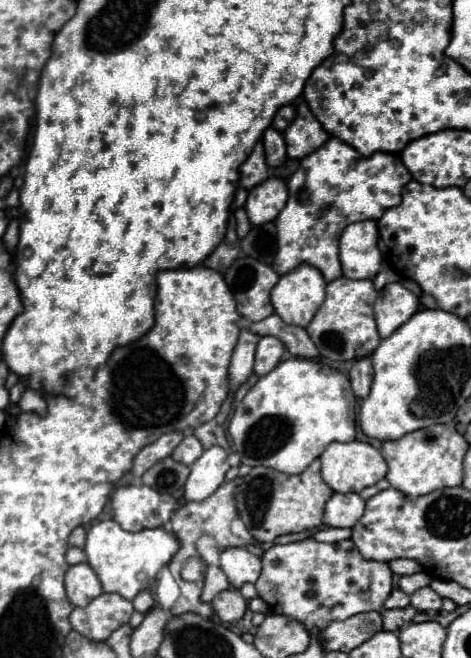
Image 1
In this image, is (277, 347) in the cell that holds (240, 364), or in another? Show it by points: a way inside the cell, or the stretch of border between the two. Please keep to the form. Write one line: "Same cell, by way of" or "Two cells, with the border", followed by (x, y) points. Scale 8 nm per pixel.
Two cells, with the border (254, 374), (254, 360), (257, 343), (261, 340), (262, 336)

